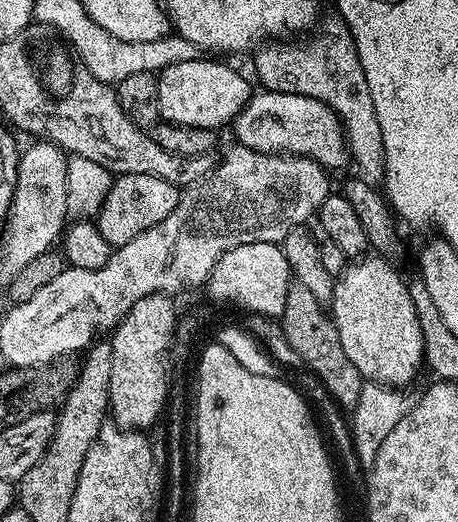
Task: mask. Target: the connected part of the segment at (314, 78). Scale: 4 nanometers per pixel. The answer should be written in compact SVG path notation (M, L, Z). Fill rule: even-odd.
M334 17L327 21L326 32L319 37L318 43L310 43L307 47L286 46L290 45L266 45L257 52L254 71L262 82L261 86L267 91L319 99L331 107L342 122L348 155L352 167L354 163L358 170L355 171L357 178L371 185L381 184L386 177L384 137L380 133L380 121L376 121L376 105L372 105L372 97L368 93L368 81L356 53L354 38L346 24L341 18Z

